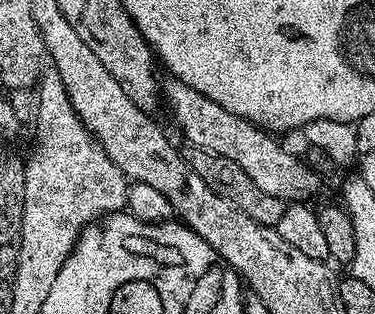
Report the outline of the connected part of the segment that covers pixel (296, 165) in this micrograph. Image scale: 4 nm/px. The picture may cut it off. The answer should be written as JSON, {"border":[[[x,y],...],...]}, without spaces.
{"border":[[[170,77],[168,81],[163,86],[163,98],[169,101],[173,122],[181,129],[188,145],[198,146],[210,154],[218,154],[239,164],[239,168],[243,168],[243,172],[247,172],[247,176],[251,176],[251,180],[255,180],[255,185],[267,192],[267,196],[275,196],[286,204],[309,200],[320,188],[318,171],[298,155],[297,159],[291,151],[273,142],[274,135],[270,131],[235,116],[235,112],[227,112],[227,108],[215,104],[215,100],[207,100],[207,96],[195,92],[195,88],[183,84],[178,78]]]}

